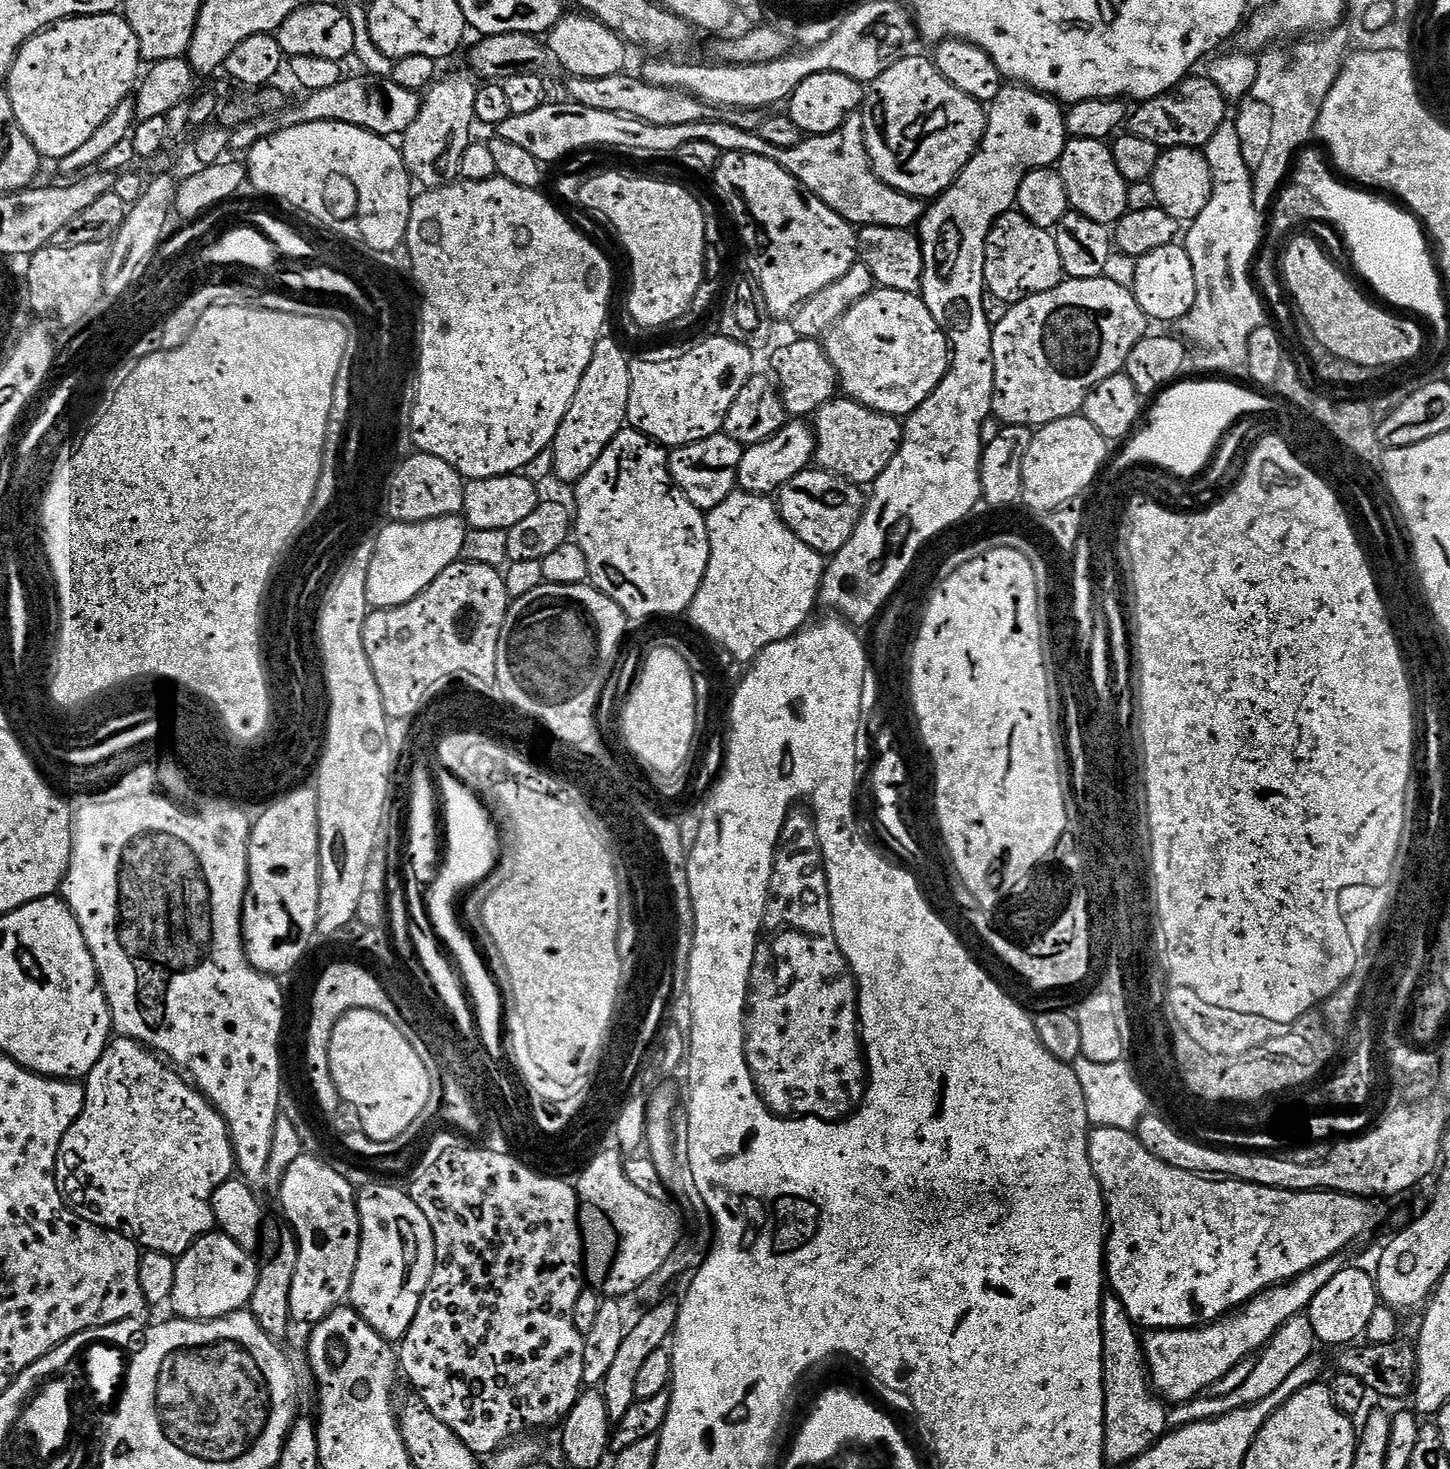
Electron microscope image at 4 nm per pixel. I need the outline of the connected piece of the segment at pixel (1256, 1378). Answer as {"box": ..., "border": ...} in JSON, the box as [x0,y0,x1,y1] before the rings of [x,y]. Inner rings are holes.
{"box":[1168,1322,1318,1430],"border":[[[1289,1322],[1283,1324],[1276,1335],[1268,1341],[1266,1347],[1259,1353],[1256,1365],[1252,1368],[1252,1373],[1245,1378],[1244,1384],[1237,1386],[1233,1392],[1228,1392],[1225,1396],[1205,1395],[1203,1398],[1189,1400],[1187,1404],[1177,1404],[1168,1408],[1168,1427],[1175,1430],[1185,1428],[1198,1422],[1207,1420],[1217,1420],[1219,1416],[1228,1416],[1239,1408],[1248,1408],[1252,1404],[1262,1402],[1282,1386],[1286,1378],[1289,1378],[1302,1362],[1306,1362],[1317,1351],[1318,1341],[1314,1334],[1314,1326],[1307,1322]],[[1205,1399],[1205,1400],[1204,1400]]]}

